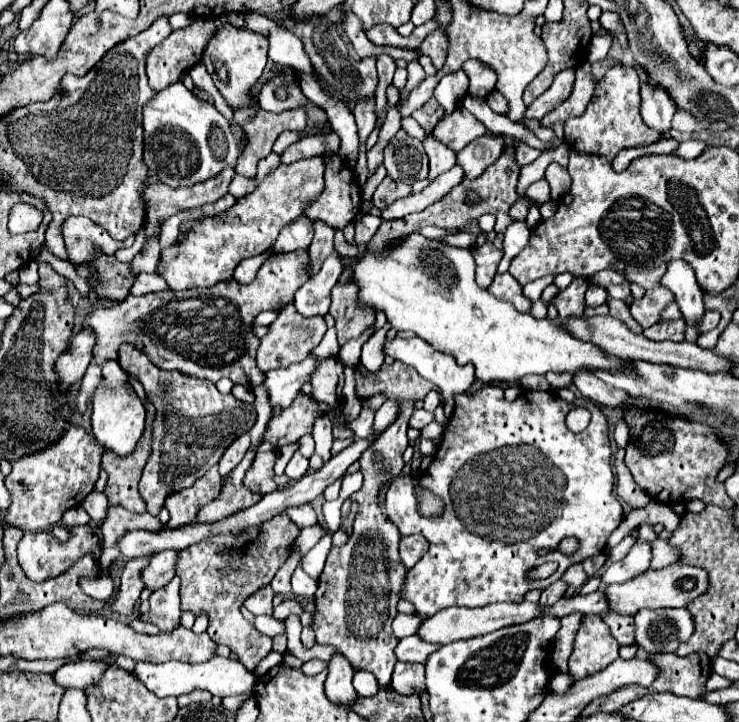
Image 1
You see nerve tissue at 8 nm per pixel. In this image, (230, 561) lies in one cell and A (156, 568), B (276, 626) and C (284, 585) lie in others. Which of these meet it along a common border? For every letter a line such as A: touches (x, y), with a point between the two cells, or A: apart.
A: touches (176, 562)
B: touches (262, 633)
C: touches (280, 567)

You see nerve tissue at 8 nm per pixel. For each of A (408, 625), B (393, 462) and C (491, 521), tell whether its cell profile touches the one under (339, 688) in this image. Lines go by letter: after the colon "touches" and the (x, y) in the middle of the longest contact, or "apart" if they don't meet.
A: apart
B: touches (346, 658)
C: apart

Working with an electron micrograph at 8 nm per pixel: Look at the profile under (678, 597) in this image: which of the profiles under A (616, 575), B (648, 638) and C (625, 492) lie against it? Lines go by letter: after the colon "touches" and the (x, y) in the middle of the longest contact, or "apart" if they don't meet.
A: touches (626, 580)
B: touches (658, 608)
C: apart

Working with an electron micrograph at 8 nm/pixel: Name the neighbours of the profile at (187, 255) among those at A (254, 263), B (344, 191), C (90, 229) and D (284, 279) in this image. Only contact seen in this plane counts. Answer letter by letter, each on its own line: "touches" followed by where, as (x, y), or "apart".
A: touches (246, 258)
B: touches (323, 186)
C: apart
D: touches (200, 287)

